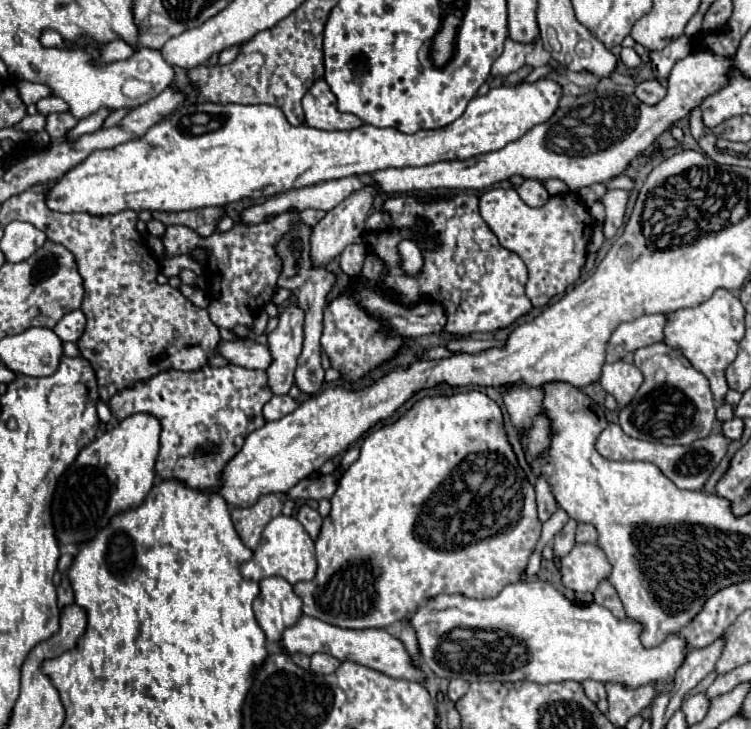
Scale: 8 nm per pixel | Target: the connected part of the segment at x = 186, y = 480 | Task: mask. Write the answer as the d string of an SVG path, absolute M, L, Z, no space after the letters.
M227 363L217 369L205 365L201 371L163 371L161 375L153 375L149 383L137 383L137 387L125 387L121 395L113 395L113 399L109 399L109 409L117 423L135 413L153 415L161 423L161 449L155 463L155 471L161 479L181 481L189 489L215 491L221 485L221 471L225 463L239 453L243 439L265 425L261 409L271 397L273 393L267 385L265 371L243 369Z

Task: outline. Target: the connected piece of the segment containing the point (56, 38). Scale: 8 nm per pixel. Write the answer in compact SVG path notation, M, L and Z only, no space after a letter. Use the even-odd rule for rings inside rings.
M43 31L41 43L43 43L45 47L63 47L63 45L65 45L65 41L61 39L61 35L55 33L55 31Z

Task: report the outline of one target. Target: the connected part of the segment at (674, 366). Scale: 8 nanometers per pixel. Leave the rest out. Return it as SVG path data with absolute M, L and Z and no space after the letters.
M653 343L635 353L635 365L641 369L645 381L633 401L621 409L619 425L635 439L645 439L663 445L689 445L711 433L715 421L715 405L709 381L693 369L679 349L667 343Z

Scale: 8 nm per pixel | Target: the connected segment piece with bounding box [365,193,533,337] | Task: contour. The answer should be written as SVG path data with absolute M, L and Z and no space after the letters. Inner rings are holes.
M461 193L461 195L453 195L447 201L441 199L437 203L419 203L417 197L409 197L409 195L407 197L391 197L391 199L387 199L383 209L389 211L391 217L393 217L393 223L395 223L393 231L367 233L365 241L369 245L369 251L377 253L389 267L389 275L385 277L385 285L393 287L401 295L401 301L405 301L405 303L419 303L421 297L429 297L431 301L445 305L447 317L449 317L447 325L445 325L447 333L463 335L463 337L467 337L471 333L493 333L493 331L499 331L499 329L507 329L521 315L527 315L533 309L531 301L525 295L525 283L527 283L527 267L525 267L525 263L519 259L517 253L507 251L505 247L499 245L493 231L481 219L479 199L475 195ZM419 215L423 215L425 221L427 221L425 231L431 233L431 235L437 235L437 241L441 243L441 247L435 249L435 251L429 251L423 245L419 245L421 251L423 251L423 257L425 257L425 267L423 267L421 275L407 277L399 267L401 259L397 255L397 243L401 239L413 239L409 229L415 227L415 219Z

